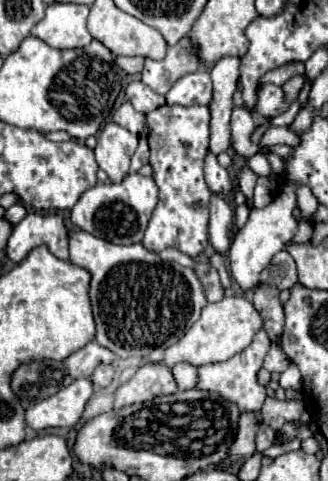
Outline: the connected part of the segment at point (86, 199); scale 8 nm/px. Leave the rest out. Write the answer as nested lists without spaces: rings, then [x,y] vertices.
[[[128,174],[118,184],[108,182],[108,184],[96,184],[88,188],[72,208],[70,220],[80,230],[96,234],[96,238],[104,238],[116,244],[136,244],[144,236],[146,224],[152,216],[156,202],[158,202],[156,182],[142,174]]]

